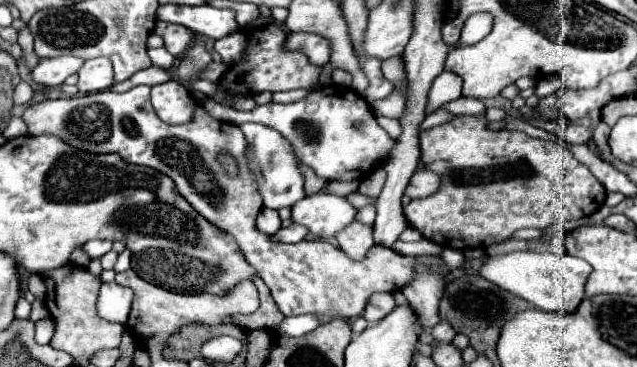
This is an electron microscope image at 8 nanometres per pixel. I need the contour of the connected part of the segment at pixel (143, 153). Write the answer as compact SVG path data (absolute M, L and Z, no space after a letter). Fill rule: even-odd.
M134 87L126 93L100 91L100 93L92 93L92 95L84 95L84 97L34 103L24 111L22 119L28 125L28 135L32 135L32 137L52 133L52 135L64 139L64 143L68 143L70 147L76 147L78 151L88 151L88 153L96 153L96 155L98 153L118 153L128 163L146 165L146 167L152 167L152 169L172 177L180 195L204 219L208 219L218 229L236 237L236 243L238 243L240 251L246 255L246 261L264 279L264 283L272 291L272 297L284 315L310 313L310 315L316 315L320 319L320 323L328 323L338 317L352 319L364 311L364 305L372 293L398 291L406 283L410 283L414 277L414 261L416 259L400 255L388 247L374 245L372 249L368 249L368 255L362 261L354 261L354 259L348 259L348 255L344 255L344 251L340 251L340 247L334 247L328 241L314 239L314 241L300 241L296 245L288 245L288 243L276 243L270 239L270 235L258 231L256 214L263 208L263 199L256 189L252 173L248 171L248 163L246 163L246 155L244 155L248 143L238 125L214 119L202 105L196 107L196 115L192 117L190 123L168 125L158 119L158 115L154 113L154 109L150 105L150 87ZM220 153L230 153L236 159L236 165L240 167L240 175L236 175L236 179L232 179L230 175L224 175L224 169L220 167L220 161L218 161Z

